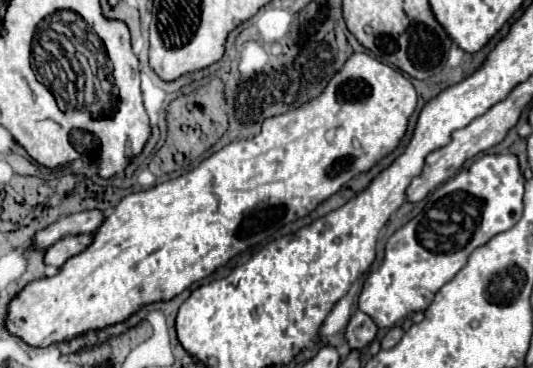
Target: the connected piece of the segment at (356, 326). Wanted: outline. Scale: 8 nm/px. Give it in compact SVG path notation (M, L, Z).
M355 311L355 315L351 317L349 325L347 325L347 341L351 349L365 349L377 335L377 325L373 323L373 319L363 313L363 311Z

